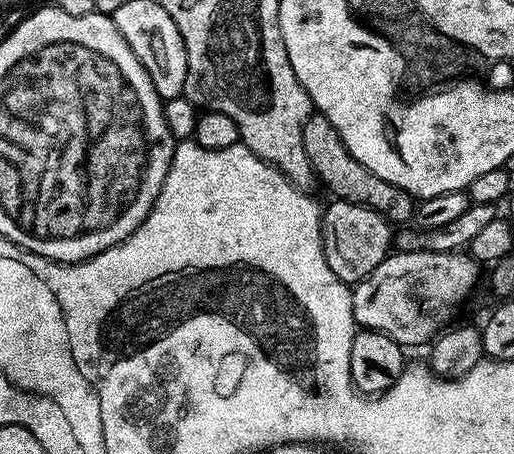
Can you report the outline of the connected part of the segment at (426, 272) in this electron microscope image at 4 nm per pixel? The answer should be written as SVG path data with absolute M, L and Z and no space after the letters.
M393 251L371 275L352 286L354 319L361 329L386 333L403 347L428 346L477 285L478 262L465 251Z

